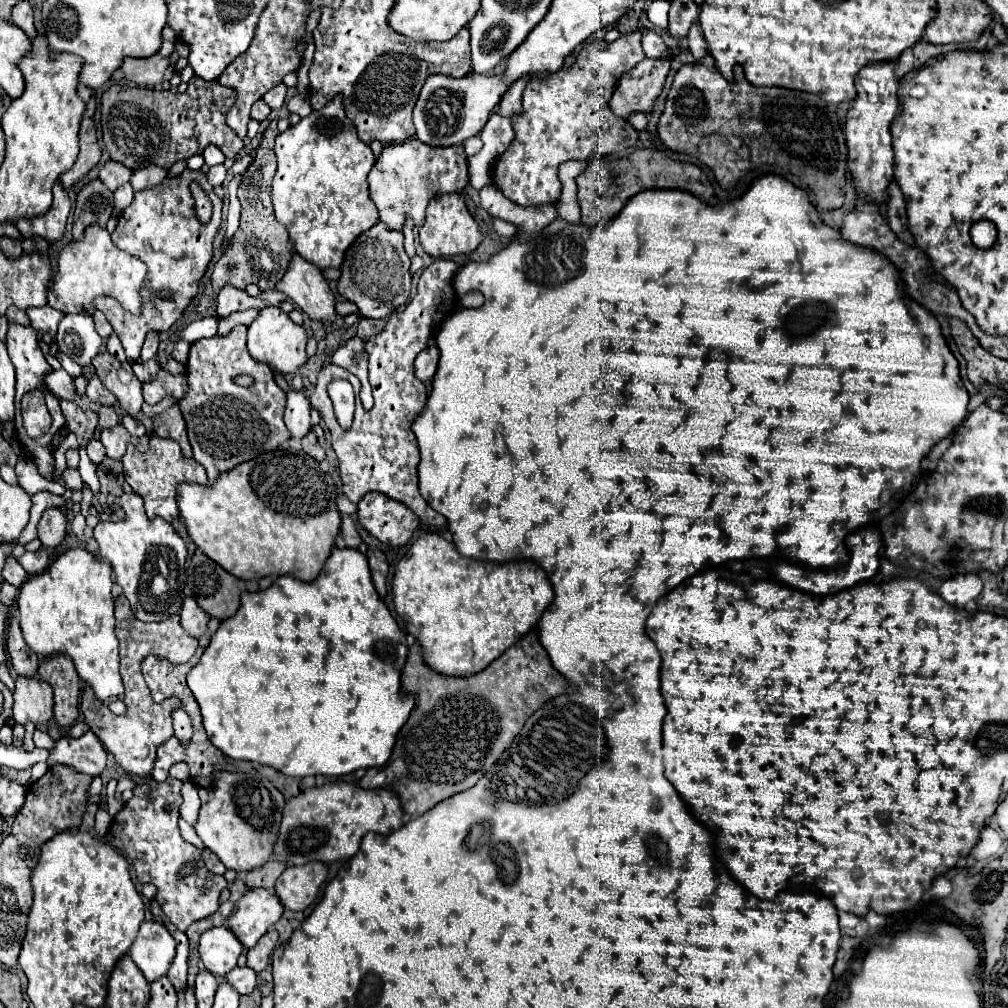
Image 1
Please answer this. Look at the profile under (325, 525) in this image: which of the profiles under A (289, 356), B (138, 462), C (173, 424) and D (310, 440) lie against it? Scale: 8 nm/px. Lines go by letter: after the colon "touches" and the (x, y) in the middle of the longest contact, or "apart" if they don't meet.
A: apart
B: touches (175, 492)
C: apart
D: touches (310, 456)

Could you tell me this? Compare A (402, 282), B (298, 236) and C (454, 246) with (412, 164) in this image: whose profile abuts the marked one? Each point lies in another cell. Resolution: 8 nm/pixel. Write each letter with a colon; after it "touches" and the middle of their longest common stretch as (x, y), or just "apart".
A: touches (388, 227)
B: touches (368, 191)
C: touches (434, 197)

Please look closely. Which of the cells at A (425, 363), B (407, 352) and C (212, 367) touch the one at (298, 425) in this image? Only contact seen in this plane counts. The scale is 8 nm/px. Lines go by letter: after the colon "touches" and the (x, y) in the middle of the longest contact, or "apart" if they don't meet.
A: apart
B: touches (309, 400)
C: touches (284, 415)

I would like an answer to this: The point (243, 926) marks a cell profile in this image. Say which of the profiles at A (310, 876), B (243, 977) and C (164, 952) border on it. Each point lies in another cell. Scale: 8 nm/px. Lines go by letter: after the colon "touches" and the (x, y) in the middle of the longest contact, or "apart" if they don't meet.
A: touches (279, 900)
B: apart
C: apart

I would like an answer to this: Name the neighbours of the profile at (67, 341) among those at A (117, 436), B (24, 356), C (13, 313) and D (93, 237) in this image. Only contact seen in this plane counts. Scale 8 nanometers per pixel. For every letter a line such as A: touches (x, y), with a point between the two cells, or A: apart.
A: apart
B: apart
C: apart
D: touches (78, 313)

